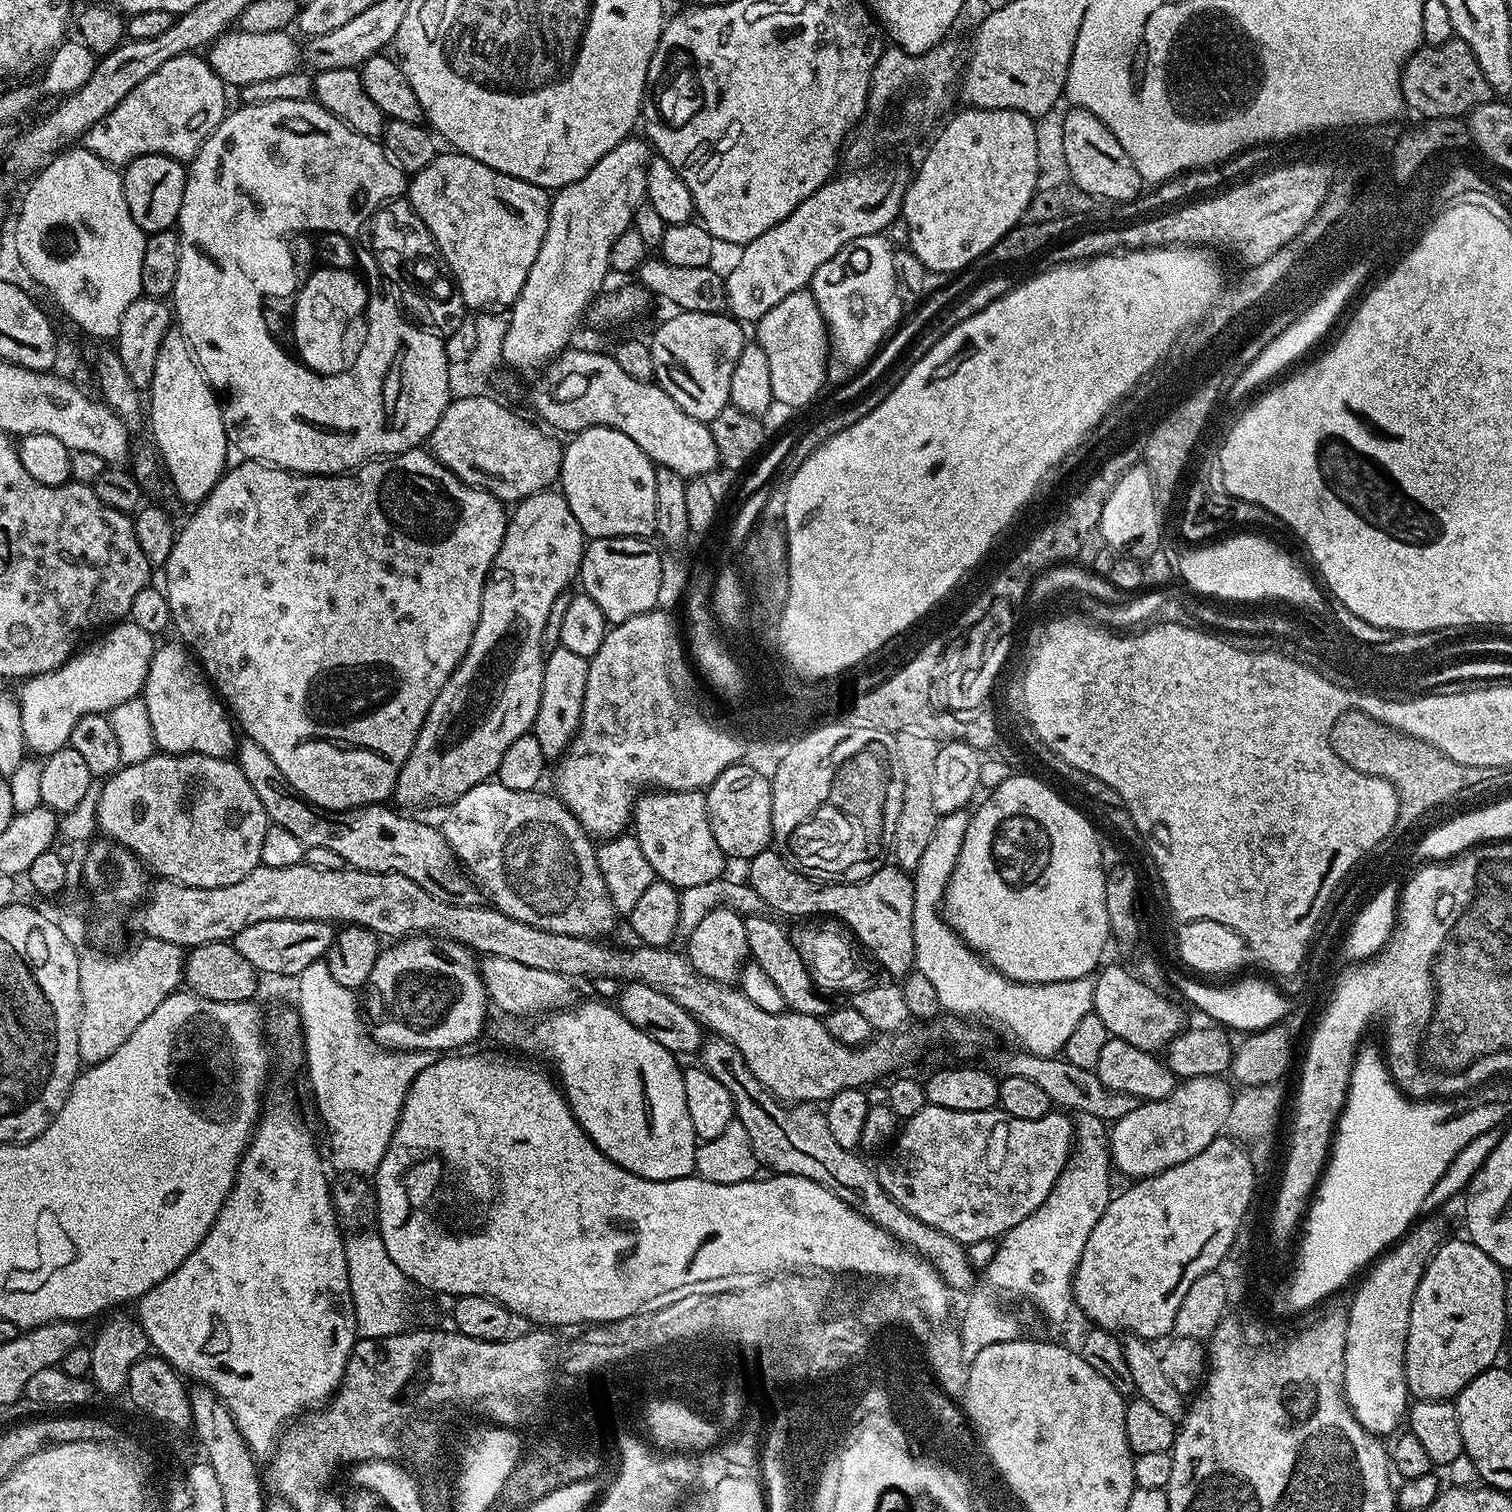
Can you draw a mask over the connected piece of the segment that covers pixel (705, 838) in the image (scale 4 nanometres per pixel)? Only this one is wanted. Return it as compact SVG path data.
M700 790L661 791L649 796L652 797L635 809L634 835L638 838L638 846L642 846L642 854L646 854L646 862L650 862L657 877L673 884L678 890L721 879L725 875L726 857L710 826L705 793Z

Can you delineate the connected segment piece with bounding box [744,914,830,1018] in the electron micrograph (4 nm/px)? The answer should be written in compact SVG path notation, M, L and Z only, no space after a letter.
M768 914L759 916L749 916L744 921L746 926L746 942L751 959L762 970L766 970L767 976L778 986L778 991L782 994L785 1005L793 1012L801 1012L807 1016L819 1016L821 1018L828 1015L830 1011L829 997L821 994L814 987L814 981L809 975L809 971L804 966L802 958L799 957L798 950L792 945L792 938L789 929L783 928L779 924L779 919Z

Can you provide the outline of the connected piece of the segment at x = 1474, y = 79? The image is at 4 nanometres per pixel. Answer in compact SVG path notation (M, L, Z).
M1453 38L1444 44L1422 46L1409 58L1400 76L1400 95L1409 109L1417 108L1424 112L1422 114L1438 114L1444 108L1471 110L1493 99L1494 91L1485 74L1482 74L1470 46Z

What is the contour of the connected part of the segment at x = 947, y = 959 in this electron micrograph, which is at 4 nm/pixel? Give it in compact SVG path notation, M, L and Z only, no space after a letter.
M967 811L948 812L941 815L936 821L934 834L926 845L926 850L922 850L922 858L914 870L916 889L914 890L914 922L912 925L914 926L914 954L916 955L915 971L926 974L926 979L933 984L938 994L938 1002L945 1013L953 1012L951 1014L953 1017L963 1018L968 1022L989 1024L990 1027L1005 1032L1016 1043L1013 1045L1019 1046L1030 1054L1054 1056L1063 1053L1066 1038L1070 1038L1070 1033L1078 1027L1081 1018L1086 1018L1086 1014L1092 1011L1093 977L1083 976L1074 978L1070 982L1046 982L1045 984L1023 984L1006 978L963 943L960 937L948 927L942 915L940 907L944 898L944 890L948 886L948 879L954 868L958 850L962 846L968 817Z

